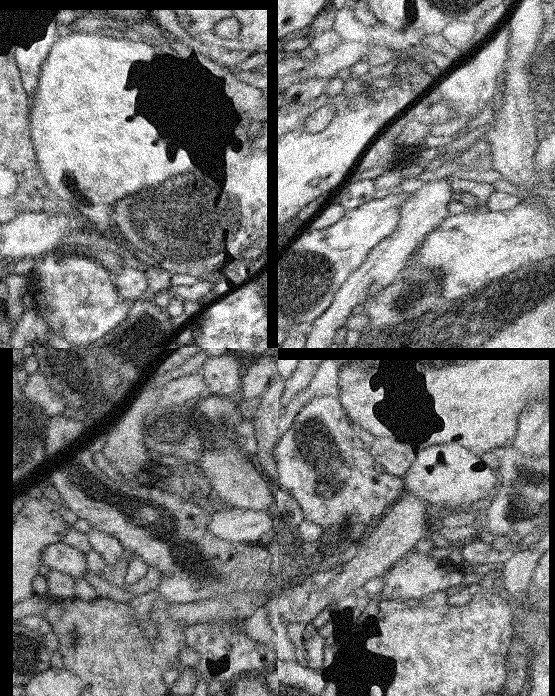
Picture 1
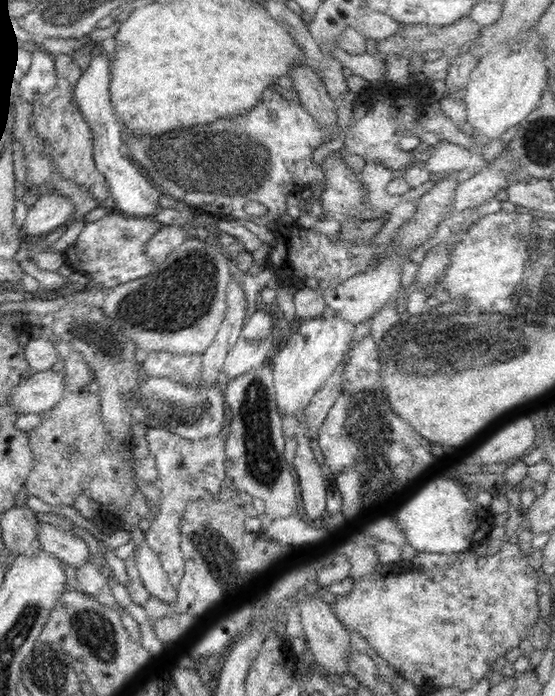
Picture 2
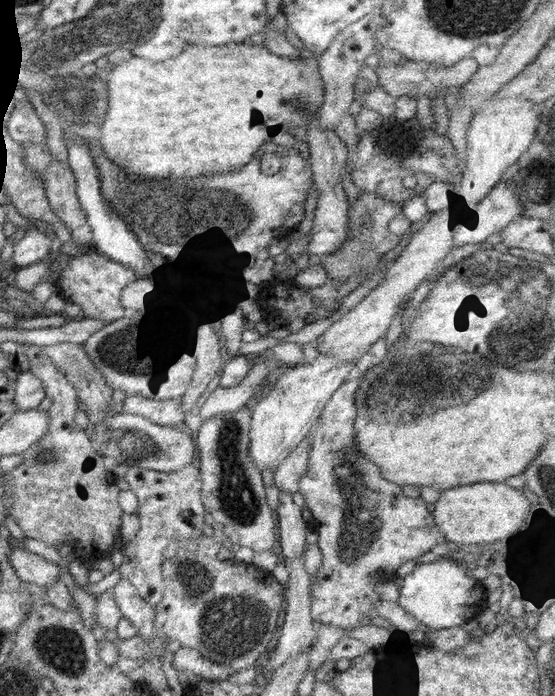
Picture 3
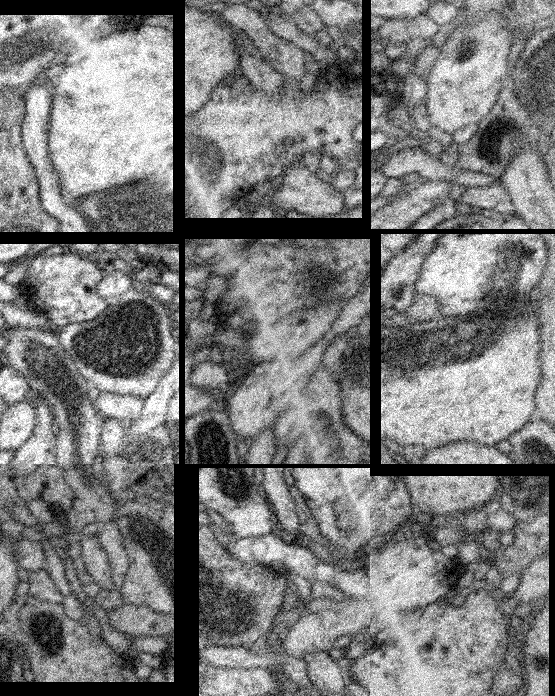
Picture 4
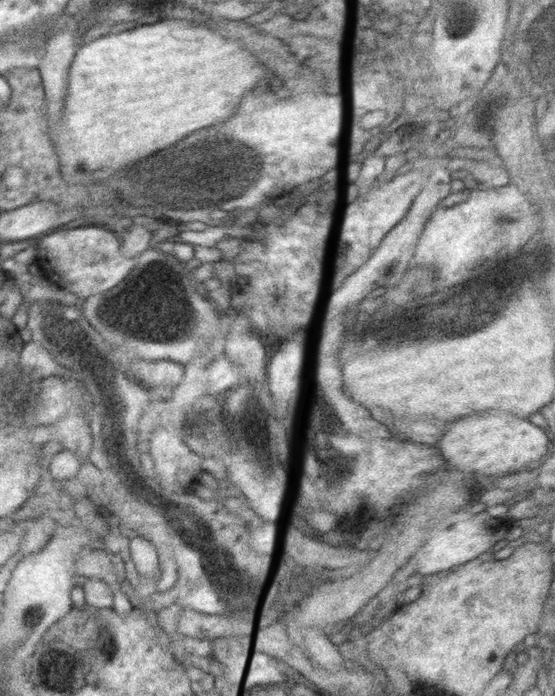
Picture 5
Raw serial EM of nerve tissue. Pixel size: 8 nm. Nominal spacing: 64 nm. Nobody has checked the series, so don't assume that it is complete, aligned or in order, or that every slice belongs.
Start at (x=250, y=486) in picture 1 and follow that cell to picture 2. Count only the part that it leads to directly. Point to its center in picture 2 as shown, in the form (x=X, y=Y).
(x=254, y=454)

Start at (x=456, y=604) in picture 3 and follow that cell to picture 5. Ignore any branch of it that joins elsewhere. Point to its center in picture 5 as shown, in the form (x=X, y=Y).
(x=459, y=538)

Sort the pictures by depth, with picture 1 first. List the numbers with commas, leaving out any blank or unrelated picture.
1, 5, 4, 2, 3

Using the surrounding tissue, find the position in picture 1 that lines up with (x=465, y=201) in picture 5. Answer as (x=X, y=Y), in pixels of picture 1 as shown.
(x=469, y=222)

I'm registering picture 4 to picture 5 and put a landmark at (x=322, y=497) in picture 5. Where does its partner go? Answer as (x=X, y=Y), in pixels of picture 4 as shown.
(x=344, y=526)

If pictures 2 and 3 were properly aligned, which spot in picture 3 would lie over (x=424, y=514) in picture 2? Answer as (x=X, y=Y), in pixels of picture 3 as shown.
(x=428, y=596)

